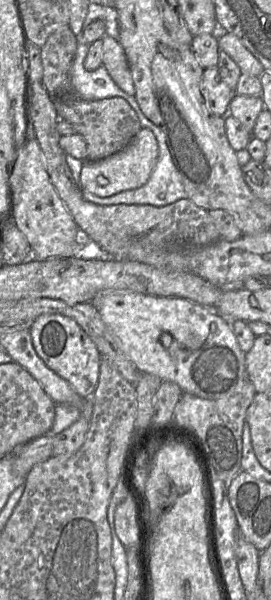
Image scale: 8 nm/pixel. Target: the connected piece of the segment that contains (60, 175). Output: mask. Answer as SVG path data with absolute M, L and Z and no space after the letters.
M42 82L28 86L26 97L27 120L34 128L36 140L44 155L50 180L79 231L86 233L106 253L109 259L131 260L153 267L165 267L166 249L176 244L207 246L220 240L219 231L208 211L184 198L166 206L116 204L97 205L87 201L72 176L66 153L59 145L61 135L56 129L60 119Z

